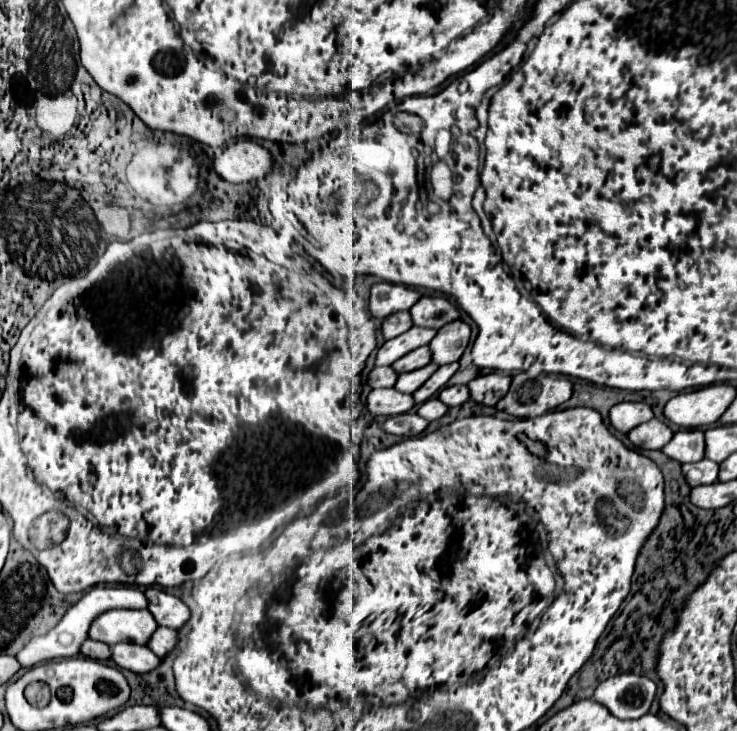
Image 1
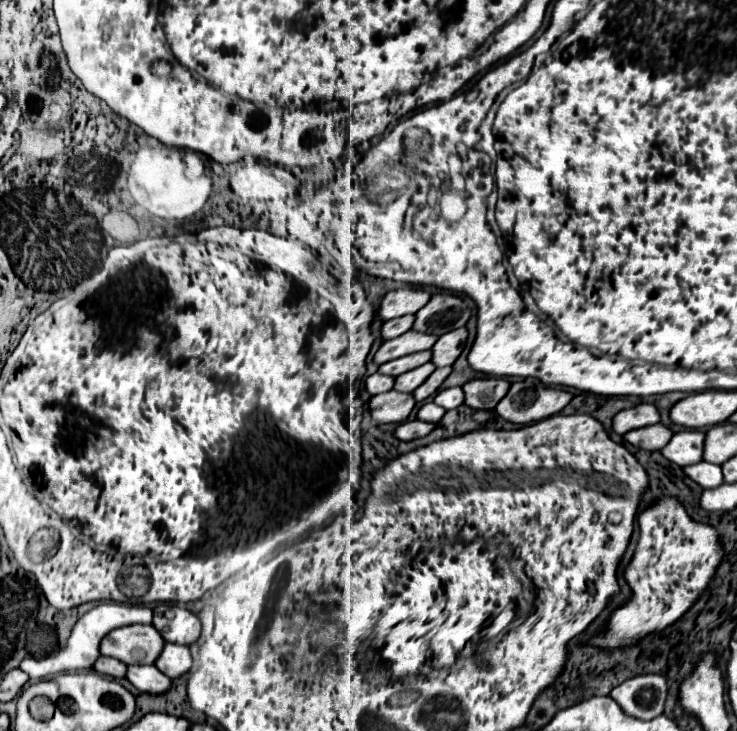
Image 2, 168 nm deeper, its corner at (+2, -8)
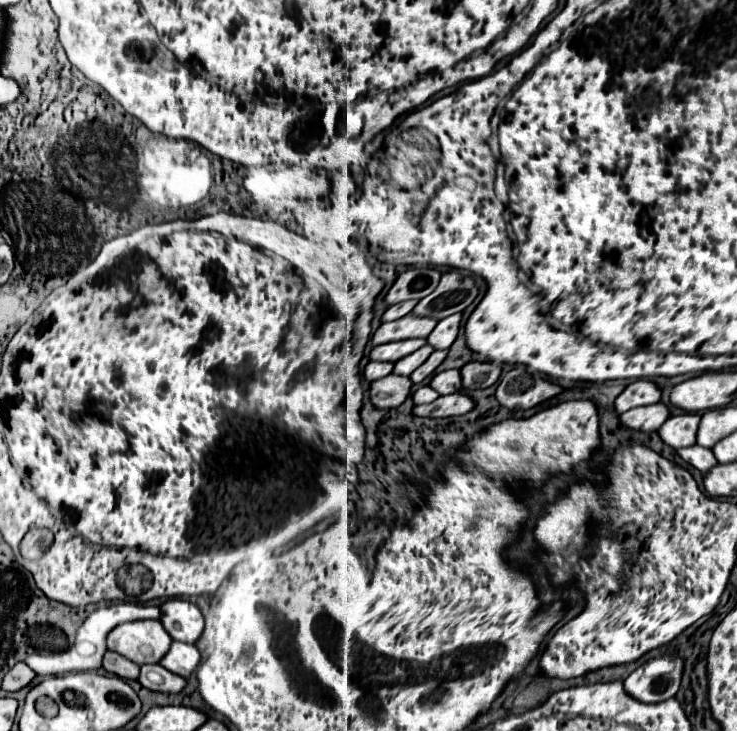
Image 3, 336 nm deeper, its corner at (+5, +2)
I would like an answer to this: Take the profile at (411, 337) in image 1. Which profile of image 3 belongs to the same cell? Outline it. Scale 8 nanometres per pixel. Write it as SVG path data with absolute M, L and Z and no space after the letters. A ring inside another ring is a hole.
M407 314L405 318L381 324L379 330L373 334L371 342L373 342L373 346L379 346L379 344L387 344L387 342L397 342L397 340L427 338L435 326L437 326L437 322L431 318Z

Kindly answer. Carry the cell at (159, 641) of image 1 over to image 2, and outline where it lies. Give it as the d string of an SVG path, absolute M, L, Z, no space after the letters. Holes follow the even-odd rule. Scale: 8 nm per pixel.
M168 642L164 646L164 652L160 654L160 660L156 662L156 668L172 680L186 674L192 668L192 656L190 656L188 646Z

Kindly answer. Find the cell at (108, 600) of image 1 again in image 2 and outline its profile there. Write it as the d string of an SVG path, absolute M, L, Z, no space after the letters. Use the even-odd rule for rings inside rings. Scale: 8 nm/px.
M108 602L108 604L98 604L96 608L92 608L90 612L86 612L78 624L74 626L72 636L68 638L66 648L47 654L43 657L36 658L28 655L22 664L20 670L24 670L32 680L42 680L46 676L54 676L54 674L62 674L62 672L76 672L76 670L90 670L96 662L96 658L100 656L100 640L116 630L118 626L130 626L130 624L152 624L152 612L146 606L130 606L130 604L118 604L118 602Z

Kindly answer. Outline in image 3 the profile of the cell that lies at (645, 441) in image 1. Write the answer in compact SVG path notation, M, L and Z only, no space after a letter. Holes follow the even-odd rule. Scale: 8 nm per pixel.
M661 402L657 406L641 406L637 410L629 410L621 414L621 422L627 428L641 432L657 432L667 418L669 418L669 410Z

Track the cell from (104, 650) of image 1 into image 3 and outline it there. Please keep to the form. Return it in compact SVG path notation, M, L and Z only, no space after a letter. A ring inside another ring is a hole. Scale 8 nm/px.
M107 652L103 656L103 668L115 676L121 676L121 678L131 678L131 680L137 680L137 670L139 666L133 664L131 660L123 658L121 654L117 652Z

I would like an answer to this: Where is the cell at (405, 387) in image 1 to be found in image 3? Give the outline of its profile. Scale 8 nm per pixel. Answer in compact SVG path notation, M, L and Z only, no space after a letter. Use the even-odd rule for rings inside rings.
M425 344L421 350L417 350L417 352L405 356L405 358L401 358L401 362L395 364L393 374L397 374L397 376L411 376L411 372L417 370L431 356L431 352L433 352L433 348L429 344Z

